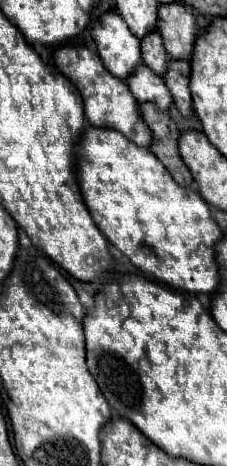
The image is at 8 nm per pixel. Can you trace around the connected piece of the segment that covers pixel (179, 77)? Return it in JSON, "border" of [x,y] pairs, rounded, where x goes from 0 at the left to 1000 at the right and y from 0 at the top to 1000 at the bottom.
{"border":[[[740,127],[740,152],[722,157],[722,178],[802,247],[846,242],[846,204],[828,191],[837,174],[837,135],[811,135],[802,127]]]}

